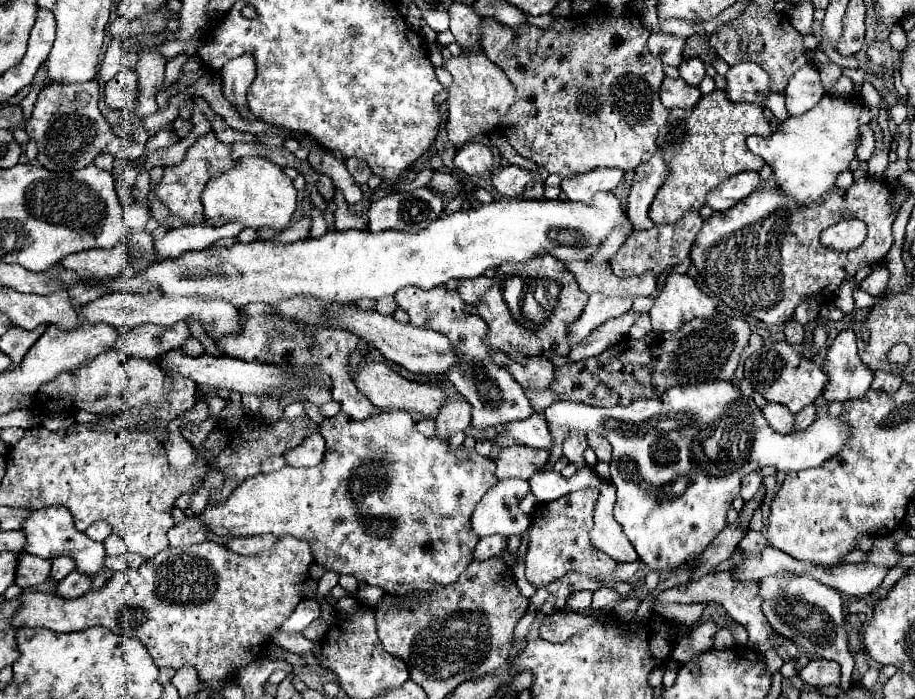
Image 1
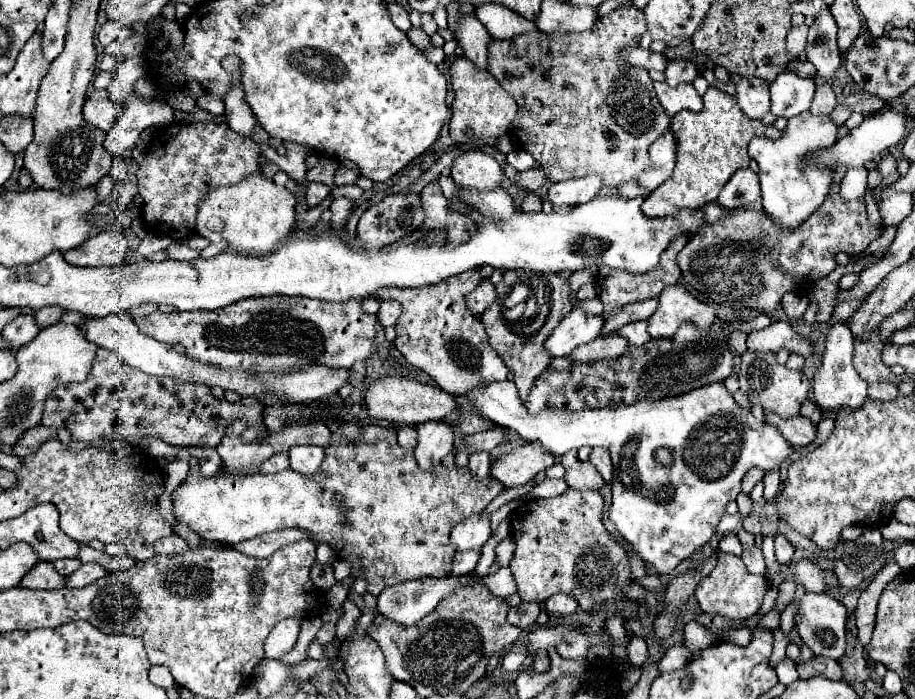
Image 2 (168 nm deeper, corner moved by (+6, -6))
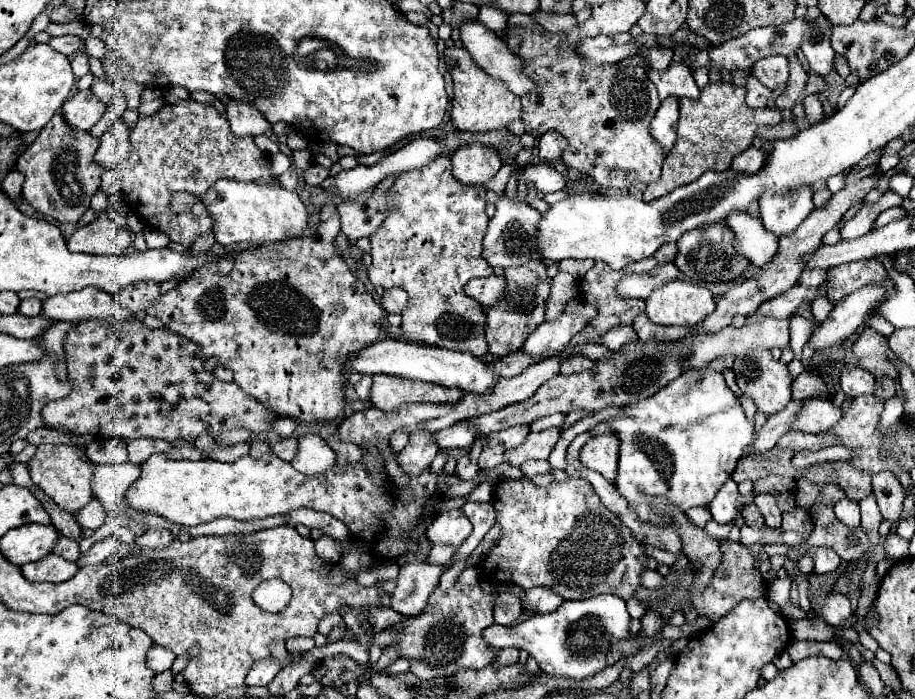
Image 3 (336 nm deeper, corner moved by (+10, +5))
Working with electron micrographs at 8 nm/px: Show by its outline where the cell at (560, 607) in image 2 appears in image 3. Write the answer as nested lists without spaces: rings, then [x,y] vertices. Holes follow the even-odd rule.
[[[535,587],[535,589],[527,589],[527,591],[525,591],[523,611],[525,611],[527,615],[533,615],[533,613],[551,613],[551,611],[555,611],[561,603],[563,603],[563,597],[559,597],[559,595],[553,593],[551,589]]]

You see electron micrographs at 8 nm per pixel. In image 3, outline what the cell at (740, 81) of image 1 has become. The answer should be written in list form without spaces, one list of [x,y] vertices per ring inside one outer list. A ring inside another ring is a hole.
[[[749,77],[745,89],[747,89],[747,105],[753,109],[767,107],[767,101],[773,97],[773,91],[767,89],[765,85],[761,85],[755,77]]]

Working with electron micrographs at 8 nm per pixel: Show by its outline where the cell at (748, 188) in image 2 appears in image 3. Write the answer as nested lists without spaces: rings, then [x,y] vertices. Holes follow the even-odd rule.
[[[749,147],[747,151],[743,151],[741,155],[735,157],[735,161],[731,163],[731,169],[741,169],[741,173],[757,173],[765,161],[763,153],[765,153],[763,149]]]

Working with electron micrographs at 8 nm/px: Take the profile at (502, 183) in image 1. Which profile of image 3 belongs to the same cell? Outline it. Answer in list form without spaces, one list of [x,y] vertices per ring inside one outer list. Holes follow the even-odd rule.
[[[547,131],[541,135],[541,149],[539,159],[541,161],[557,161],[561,159],[561,153],[567,149],[567,139],[559,131]]]

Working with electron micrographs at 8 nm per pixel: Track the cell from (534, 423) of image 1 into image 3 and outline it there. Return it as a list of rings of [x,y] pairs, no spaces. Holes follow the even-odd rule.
[[[461,421],[447,429],[433,433],[433,439],[439,449],[449,449],[449,447],[469,447],[477,439],[477,435],[479,433],[475,433],[475,429],[471,429],[471,425]]]

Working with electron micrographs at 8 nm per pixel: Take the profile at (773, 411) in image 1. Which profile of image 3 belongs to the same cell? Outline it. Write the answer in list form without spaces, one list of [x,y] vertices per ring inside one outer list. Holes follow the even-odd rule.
[[[811,399],[803,407],[803,413],[799,413],[791,429],[803,433],[821,433],[831,429],[841,417],[843,417],[841,407],[837,407],[831,399]]]

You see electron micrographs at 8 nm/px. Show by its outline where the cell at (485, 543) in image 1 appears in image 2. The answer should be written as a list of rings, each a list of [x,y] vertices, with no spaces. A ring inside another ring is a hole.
[[[469,550],[469,552],[457,552],[455,560],[453,560],[453,576],[465,576],[469,572],[475,570],[477,562],[481,558],[481,550]]]

